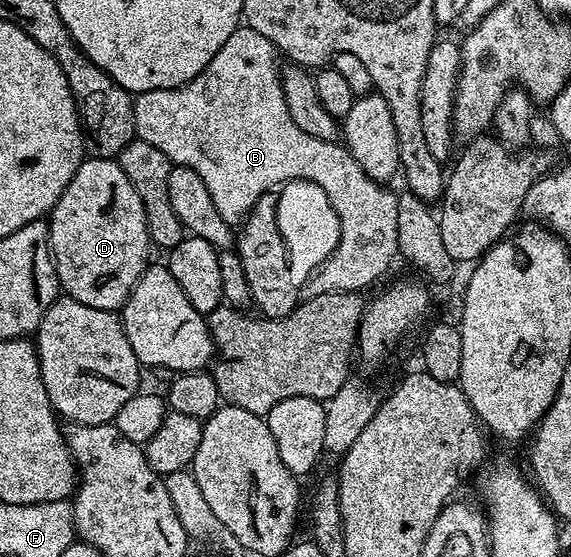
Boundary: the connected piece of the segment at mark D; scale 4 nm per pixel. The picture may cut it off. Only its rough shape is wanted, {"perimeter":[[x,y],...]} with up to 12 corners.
{"perimeter":[[82,158],[49,212],[60,290],[120,312],[150,266],[135,185]]}

